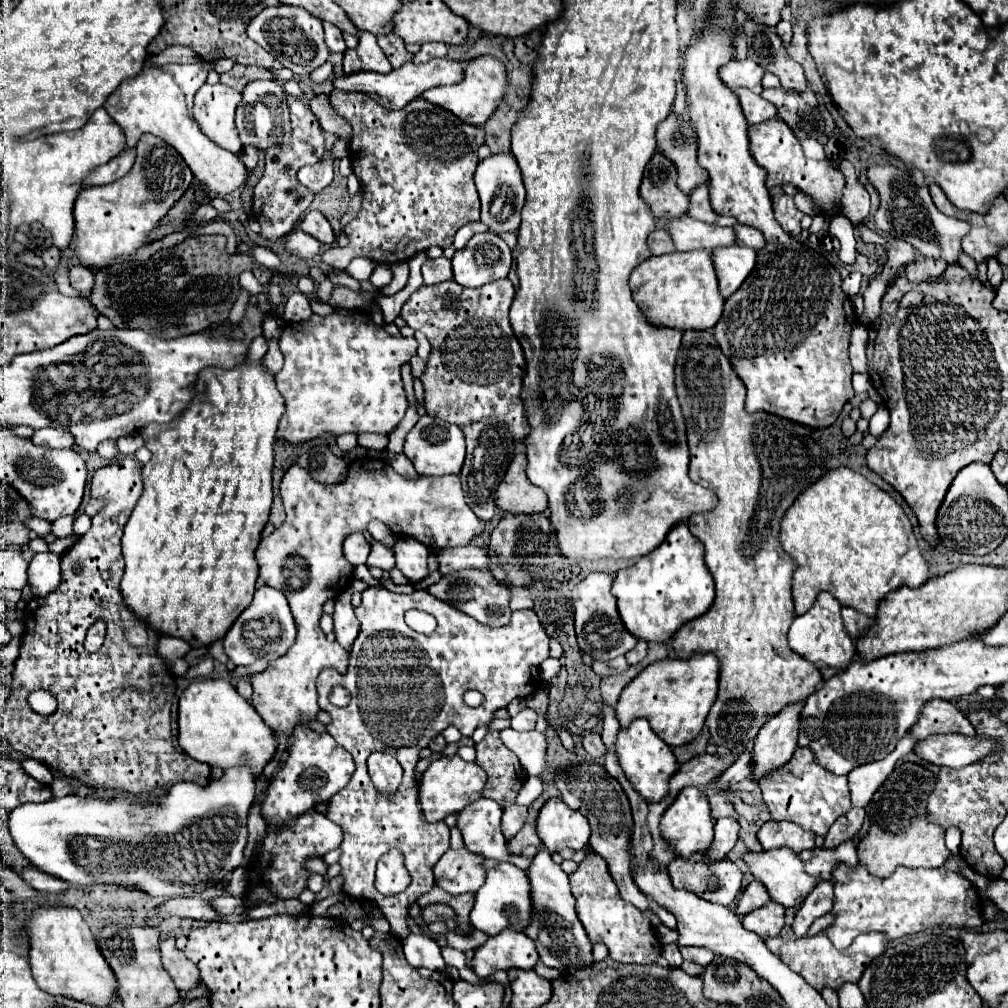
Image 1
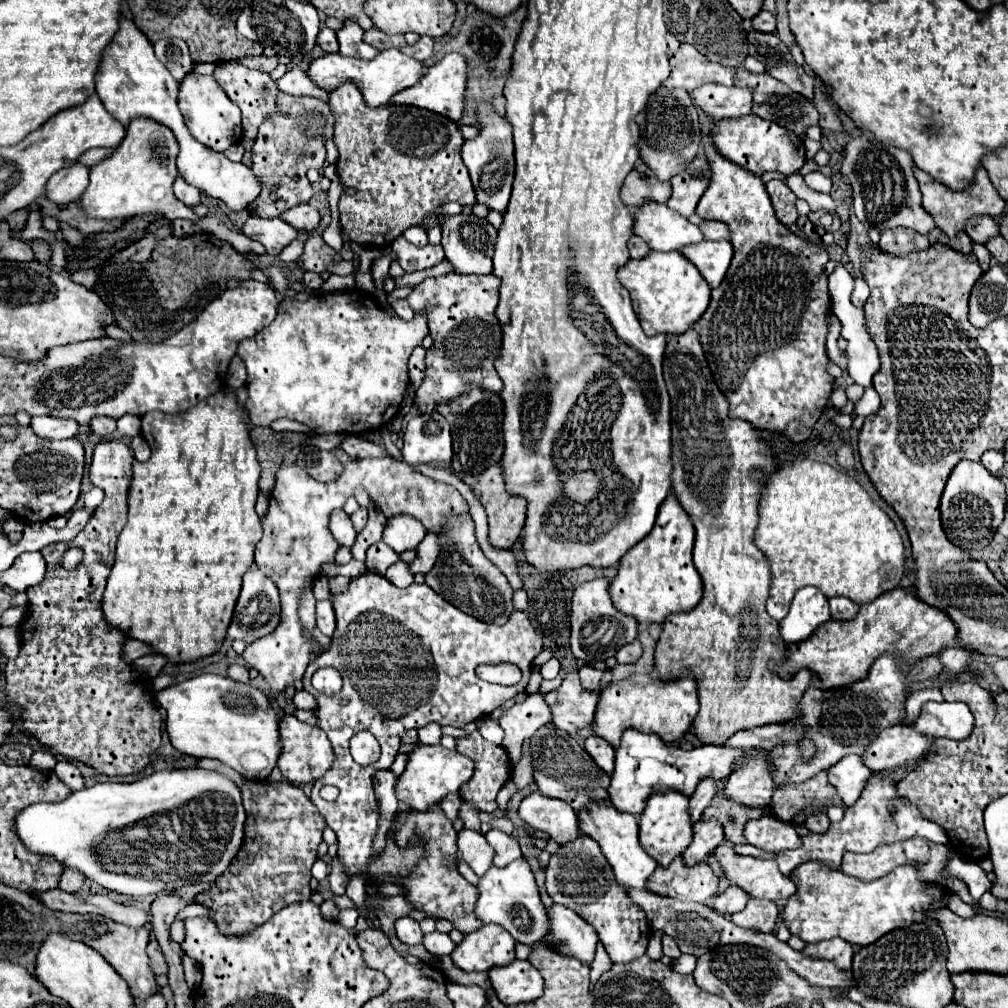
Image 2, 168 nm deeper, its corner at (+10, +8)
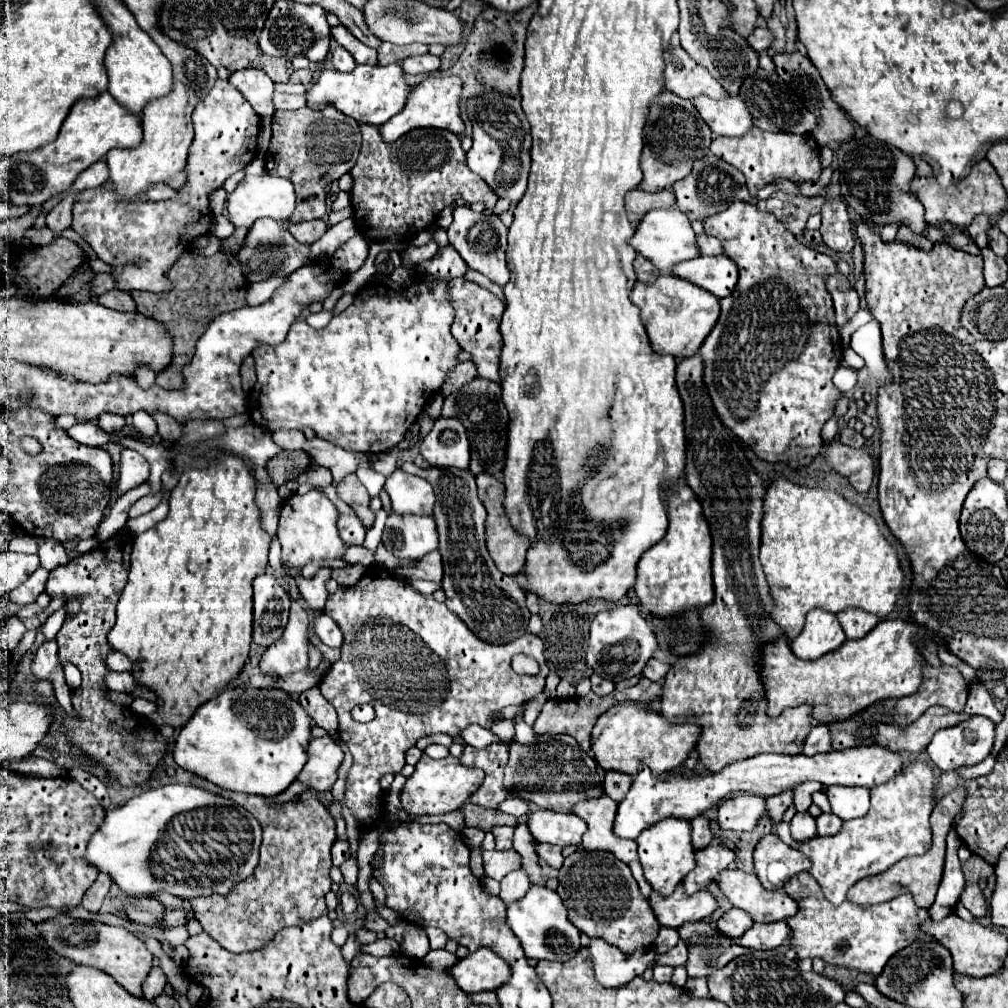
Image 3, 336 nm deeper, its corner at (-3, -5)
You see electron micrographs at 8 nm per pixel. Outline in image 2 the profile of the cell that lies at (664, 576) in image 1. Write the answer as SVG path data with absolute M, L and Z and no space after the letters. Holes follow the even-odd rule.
M675 494L661 504L657 520L649 536L637 542L619 562L619 572L609 586L613 604L623 614L635 616L637 622L663 622L669 614L691 610L703 596L701 576L697 576L691 560L695 528L689 514L677 504Z

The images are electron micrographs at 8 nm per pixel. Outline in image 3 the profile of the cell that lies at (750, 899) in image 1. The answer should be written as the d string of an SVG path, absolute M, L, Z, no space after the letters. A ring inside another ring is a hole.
M730 909L716 921L716 925L728 937L740 937L744 935L744 931L748 931L754 925L754 919L742 909Z

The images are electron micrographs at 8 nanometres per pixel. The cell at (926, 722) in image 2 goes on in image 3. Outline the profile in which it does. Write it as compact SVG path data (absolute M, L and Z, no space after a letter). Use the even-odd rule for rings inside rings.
M972 715L970 719L936 731L928 745L928 757L942 769L976 765L988 757L994 745L994 723L988 717Z

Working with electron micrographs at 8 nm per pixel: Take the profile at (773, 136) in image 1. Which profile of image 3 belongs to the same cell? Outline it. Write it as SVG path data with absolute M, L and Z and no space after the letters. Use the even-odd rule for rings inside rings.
M752 127L750 133L744 137L716 137L710 145L710 151L714 151L716 157L724 159L726 163L740 169L746 177L746 187L752 197L758 195L760 189L764 189L768 183L774 183L778 179L788 181L812 181L816 183L820 177L820 149L816 141L806 135L790 135L790 133L770 133L762 131L758 127Z

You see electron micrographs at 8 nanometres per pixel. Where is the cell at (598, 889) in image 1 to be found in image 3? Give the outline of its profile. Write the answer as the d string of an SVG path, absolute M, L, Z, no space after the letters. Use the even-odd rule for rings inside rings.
M578 849L564 859L558 873L558 895L568 909L568 921L588 937L602 937L624 955L650 949L658 937L658 919L640 895L630 867L606 851Z

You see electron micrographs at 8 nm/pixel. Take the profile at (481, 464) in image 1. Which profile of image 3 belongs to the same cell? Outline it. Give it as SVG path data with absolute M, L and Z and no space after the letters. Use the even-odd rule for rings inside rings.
M474 379L462 385L454 395L444 399L440 417L456 417L464 423L470 441L470 473L476 477L480 473L500 475L506 463L506 443L508 443L508 411L502 401L502 389L498 383Z

